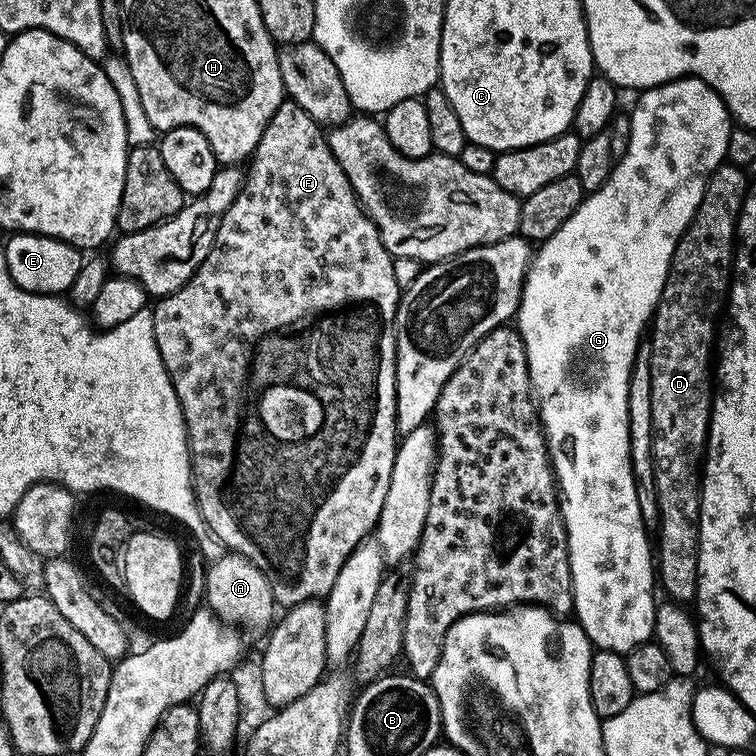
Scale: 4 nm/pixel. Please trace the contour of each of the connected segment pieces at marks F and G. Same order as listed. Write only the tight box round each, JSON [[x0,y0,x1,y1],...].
[[152,99,402,609],[514,76,734,654]]

